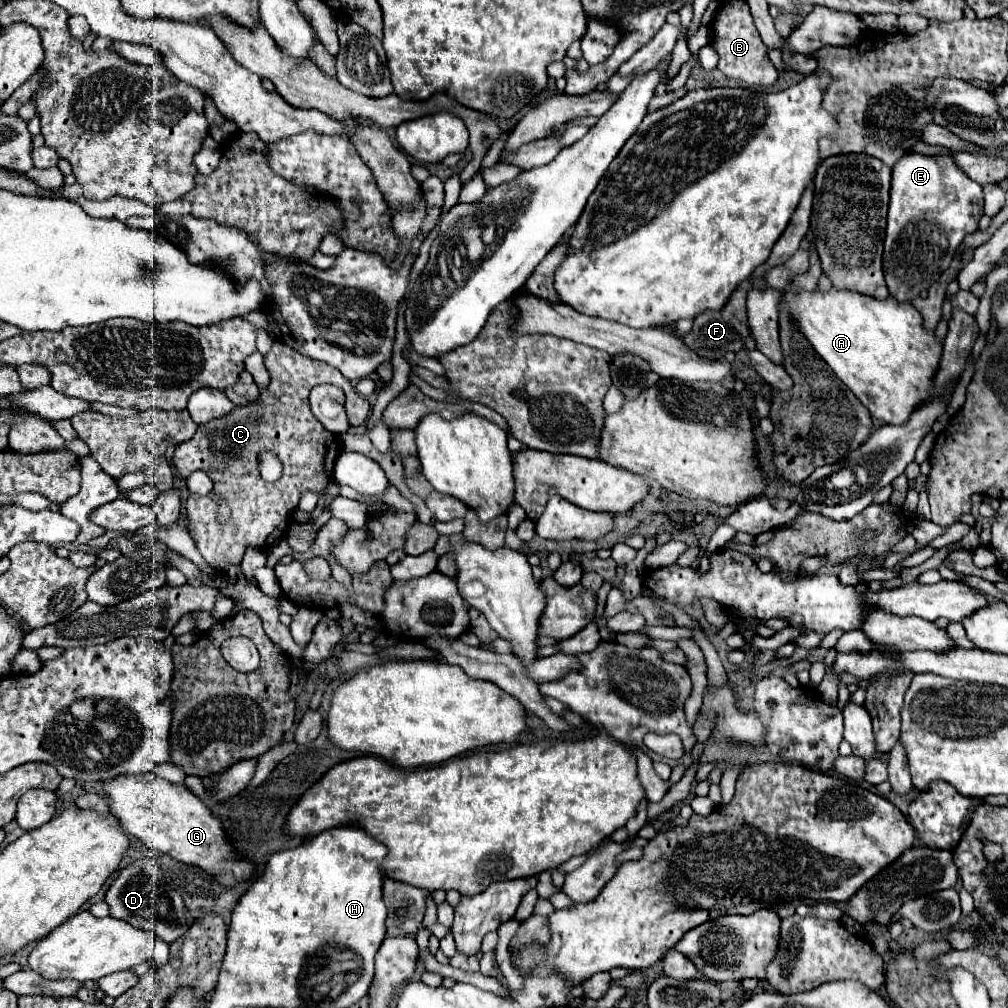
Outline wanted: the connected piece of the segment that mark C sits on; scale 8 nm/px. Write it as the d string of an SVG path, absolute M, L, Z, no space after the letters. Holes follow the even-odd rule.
M275 341L271 351L265 355L265 367L271 375L271 381L267 387L259 389L259 397L255 403L235 407L229 415L219 417L207 425L199 425L197 433L189 439L183 441L175 447L173 453L173 467L181 477L191 475L193 471L205 471L213 479L213 491L209 495L191 495L191 501L187 503L187 529L197 543L197 549L201 551L205 563L213 571L227 571L229 567L239 567L243 561L243 555L247 547L257 547L257 549L269 549L275 541L285 537L289 519L293 511L297 509L297 503L303 493L315 491L323 493L329 485L329 467L327 467L327 453L335 453L337 447L329 447L331 441L337 441L333 433L329 433L311 413L309 409L309 391L315 385L321 383L333 383L339 389L343 389L347 401L345 401L345 411L349 417L351 427L359 427L367 415L369 415L369 401L365 395L357 393L351 383L335 369L333 365L325 365L325 361L315 361L311 357L305 357L291 349L289 345L283 345L281 341ZM261 451L273 451L279 455L283 463L283 473L275 483L267 483L261 473L259 473L259 453ZM219 499L225 501L231 509L229 521L221 523L217 519L217 509L219 509Z

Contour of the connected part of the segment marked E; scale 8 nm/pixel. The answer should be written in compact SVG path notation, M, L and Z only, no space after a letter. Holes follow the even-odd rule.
M907 153L907 157L899 159L893 167L893 181L891 181L891 203L889 203L889 217L887 217L887 237L885 237L885 253L883 253L883 269L885 269L885 281L887 281L887 287L889 287L889 293L897 299L897 301L911 301L913 297L917 297L923 289L929 289L937 279L939 275L951 265L951 259L955 255L955 249L961 245L961 241L969 235L969 233L975 233L977 227L979 227L979 219L983 217L983 191L981 187L971 181L965 173L961 173L961 169L955 165L953 157L951 155L921 155L921 153ZM933 229L945 233L947 235L953 235L955 233L955 245L943 245L943 243L933 243Z

